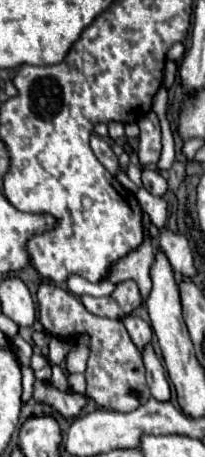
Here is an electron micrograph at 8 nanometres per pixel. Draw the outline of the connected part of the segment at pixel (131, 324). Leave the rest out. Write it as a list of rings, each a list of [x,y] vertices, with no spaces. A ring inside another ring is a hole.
[[[125,316],[123,318],[123,324],[125,324],[125,328],[127,328],[127,332],[129,332],[129,336],[131,336],[131,340],[133,340],[133,344],[139,348],[139,350],[143,350],[147,344],[151,344],[151,326],[147,324],[147,322],[143,322],[141,318],[137,318],[137,316]]]

